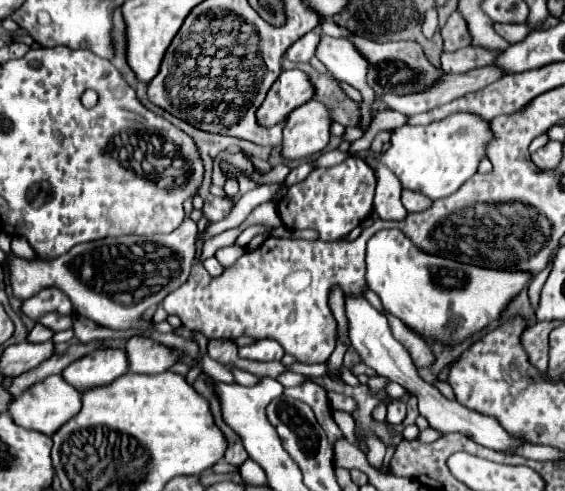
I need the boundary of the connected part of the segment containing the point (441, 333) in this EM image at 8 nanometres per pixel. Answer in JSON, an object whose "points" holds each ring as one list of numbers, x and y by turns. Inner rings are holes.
{"points":[[380,230,376,236,370,238,368,250,366,250,366,276,368,276,368,288,380,296,386,312,400,318,418,336,440,340,440,342,444,342,444,336,452,336,452,332,460,324,468,326,468,334,474,334,486,328,492,320,498,320,502,312,506,310,506,306,532,280,532,274,522,272,522,270,520,272,518,270,516,272,514,270,492,270,492,268,470,266,470,264,462,264,456,260,424,254,400,230]]}

